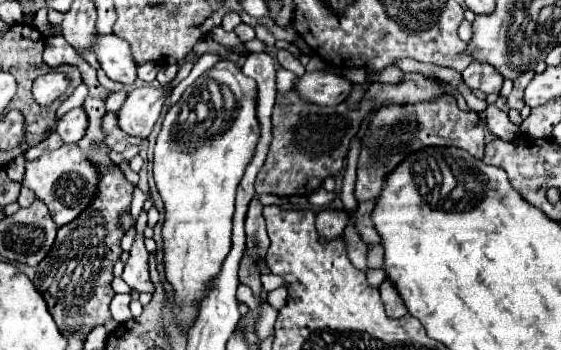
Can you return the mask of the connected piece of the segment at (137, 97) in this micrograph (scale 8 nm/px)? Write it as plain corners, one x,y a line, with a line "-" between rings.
143,85
133,89
127,95
127,101
119,109
119,125
125,133
135,137
147,137
159,119
159,113
165,105
167,95
171,93
171,85

